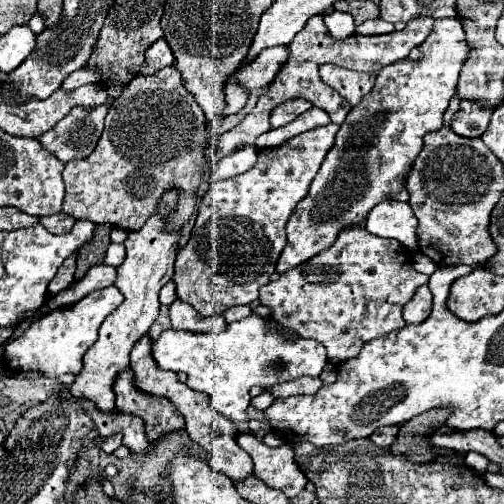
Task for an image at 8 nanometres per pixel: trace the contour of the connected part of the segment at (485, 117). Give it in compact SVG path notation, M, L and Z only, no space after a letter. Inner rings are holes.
M460 102L460 110L454 114L450 128L460 136L482 136L490 124L492 110L482 110L482 106L474 106L474 102Z

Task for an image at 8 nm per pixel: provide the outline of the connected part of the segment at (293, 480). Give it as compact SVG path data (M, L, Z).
M238 434L238 444L252 456L254 476L260 478L266 486L282 490L288 498L294 498L304 490L308 478L294 460L292 444L270 448L254 434Z

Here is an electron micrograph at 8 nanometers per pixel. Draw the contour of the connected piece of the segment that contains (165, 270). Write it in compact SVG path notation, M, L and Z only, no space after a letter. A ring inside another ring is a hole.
M168 190L160 200L160 212L154 214L140 232L130 232L126 246L126 260L118 266L118 280L114 286L124 294L124 302L102 322L100 336L94 346L84 354L84 368L76 376L74 384L68 388L72 396L82 396L92 400L99 410L111 412L115 409L115 394L112 392L112 382L120 370L130 364L130 350L134 342L138 342L152 322L158 316L158 292L174 274L174 254L178 248L180 232L164 232L164 216L176 206L178 192Z

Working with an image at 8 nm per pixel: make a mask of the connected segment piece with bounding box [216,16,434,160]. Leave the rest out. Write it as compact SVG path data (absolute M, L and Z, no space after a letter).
M312 16L304 30L296 34L296 38L292 40L292 44L288 44L288 58L286 62L282 64L282 68L278 70L274 82L268 86L268 90L260 96L256 108L244 116L244 120L220 134L220 142L216 146L216 158L222 160L224 156L230 156L232 152L240 150L242 146L246 144L254 144L254 140L268 132L270 130L270 124L268 124L268 114L282 102L286 100L292 100L292 98L304 98L308 102L312 102L314 106L322 108L328 112L328 116L332 118L332 122L336 124L342 124L346 114L348 114L348 102L334 90L330 88L328 84L322 82L320 74L318 74L318 68L322 64L342 64L344 68L348 70L362 70L362 72L378 72L380 68L396 62L396 60L402 60L408 56L408 52L414 48L414 46L420 46L426 36L430 34L432 30L432 24L434 20L432 18L414 18L414 22L408 22L404 30L394 30L390 34L382 34L382 36L360 36L360 34L352 34L350 38L346 40L340 40L336 42L328 32L326 32L326 24L322 22L322 16Z

